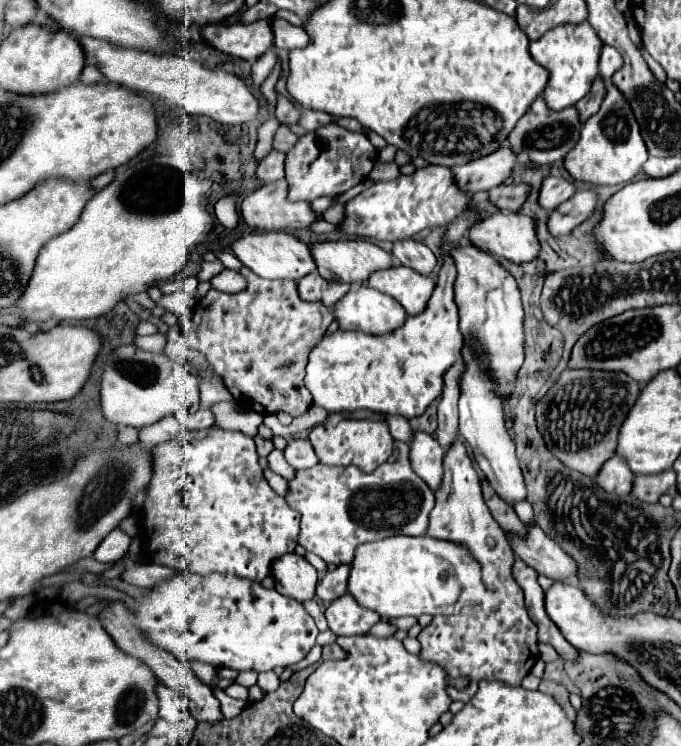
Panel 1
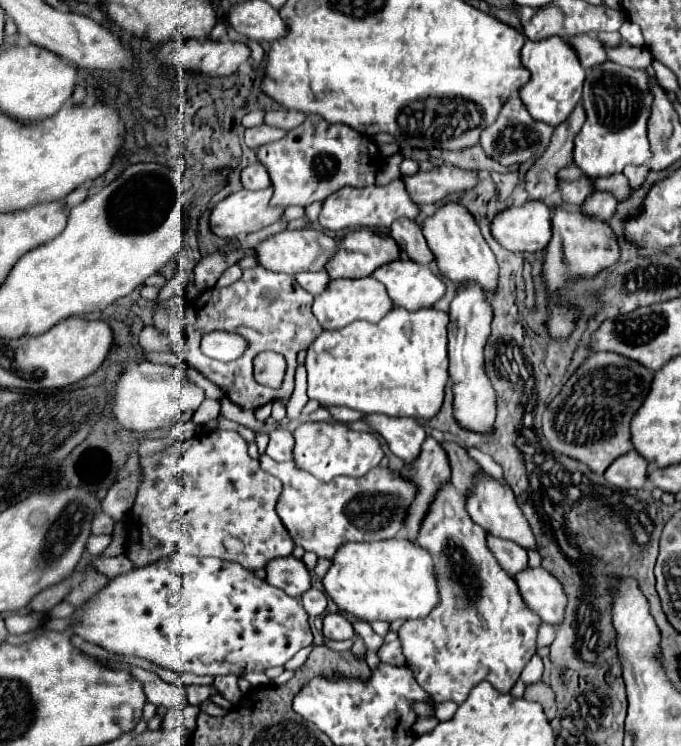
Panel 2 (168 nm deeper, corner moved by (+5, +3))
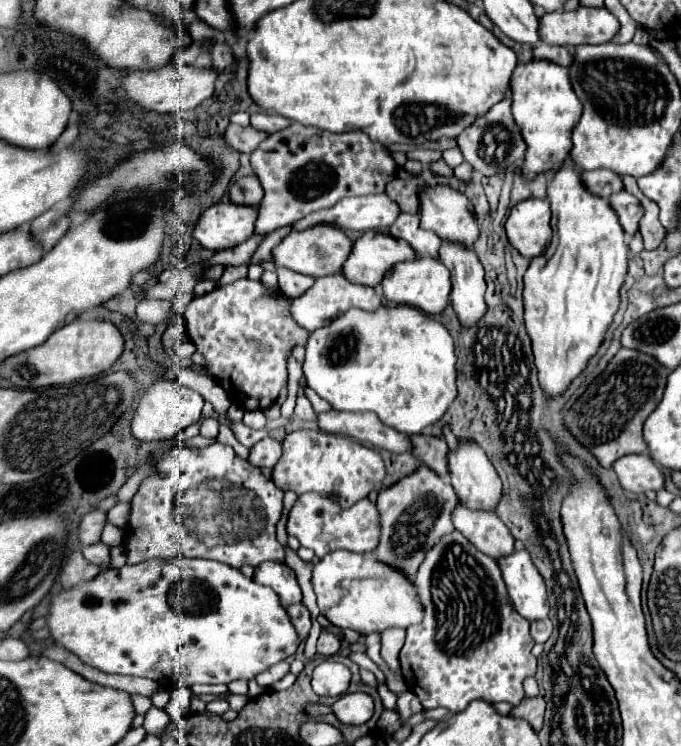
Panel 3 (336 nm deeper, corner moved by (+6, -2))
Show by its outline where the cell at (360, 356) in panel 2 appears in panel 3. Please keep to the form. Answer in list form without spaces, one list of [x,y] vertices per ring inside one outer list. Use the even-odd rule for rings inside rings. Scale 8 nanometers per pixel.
[[[407,305],[389,309],[381,307],[375,313],[349,309],[331,325],[313,331],[307,345],[303,373],[307,377],[307,385],[321,399],[329,401],[333,409],[377,413],[385,425],[409,435],[421,433],[425,427],[439,421],[457,397],[455,353],[449,331],[427,313],[421,313],[419,309]]]

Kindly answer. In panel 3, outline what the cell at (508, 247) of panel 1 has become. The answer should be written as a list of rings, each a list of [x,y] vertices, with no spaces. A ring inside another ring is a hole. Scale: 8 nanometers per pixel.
[[[527,199],[517,203],[507,221],[509,243],[527,259],[541,255],[551,241],[551,211],[547,199]]]

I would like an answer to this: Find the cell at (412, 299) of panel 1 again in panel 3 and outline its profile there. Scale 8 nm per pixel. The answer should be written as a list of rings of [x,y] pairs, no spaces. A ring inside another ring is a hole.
[[[419,257],[415,261],[397,263],[393,269],[389,269],[381,281],[381,287],[385,299],[389,299],[391,303],[411,305],[425,311],[427,315],[437,315],[447,307],[451,281],[449,281],[449,271],[443,263],[433,261],[433,257]]]

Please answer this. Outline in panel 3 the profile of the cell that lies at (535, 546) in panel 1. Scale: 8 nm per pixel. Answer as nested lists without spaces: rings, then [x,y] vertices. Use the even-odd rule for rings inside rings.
[[[461,441],[459,449],[449,451],[449,471],[451,471],[451,485],[459,497],[459,503],[473,509],[473,511],[493,511],[501,501],[503,483],[493,469],[493,463],[485,455],[485,451],[475,445],[473,441]]]

